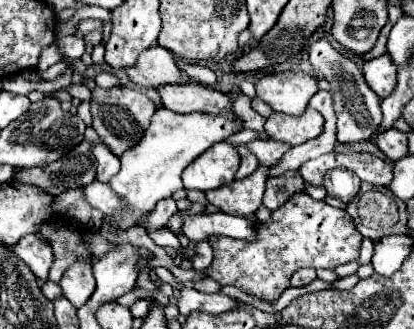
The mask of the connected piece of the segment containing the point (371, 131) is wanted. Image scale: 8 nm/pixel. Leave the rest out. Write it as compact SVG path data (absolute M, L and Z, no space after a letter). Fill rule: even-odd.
M325 39L309 45L309 61L331 85L331 93L335 97L335 113L337 113L337 141L339 143L371 141L373 135L379 131L379 123L383 119L381 109L379 109L381 99L377 97L377 93L373 93L369 89L369 85L365 83L363 73L355 65L355 61L349 55L339 53Z

